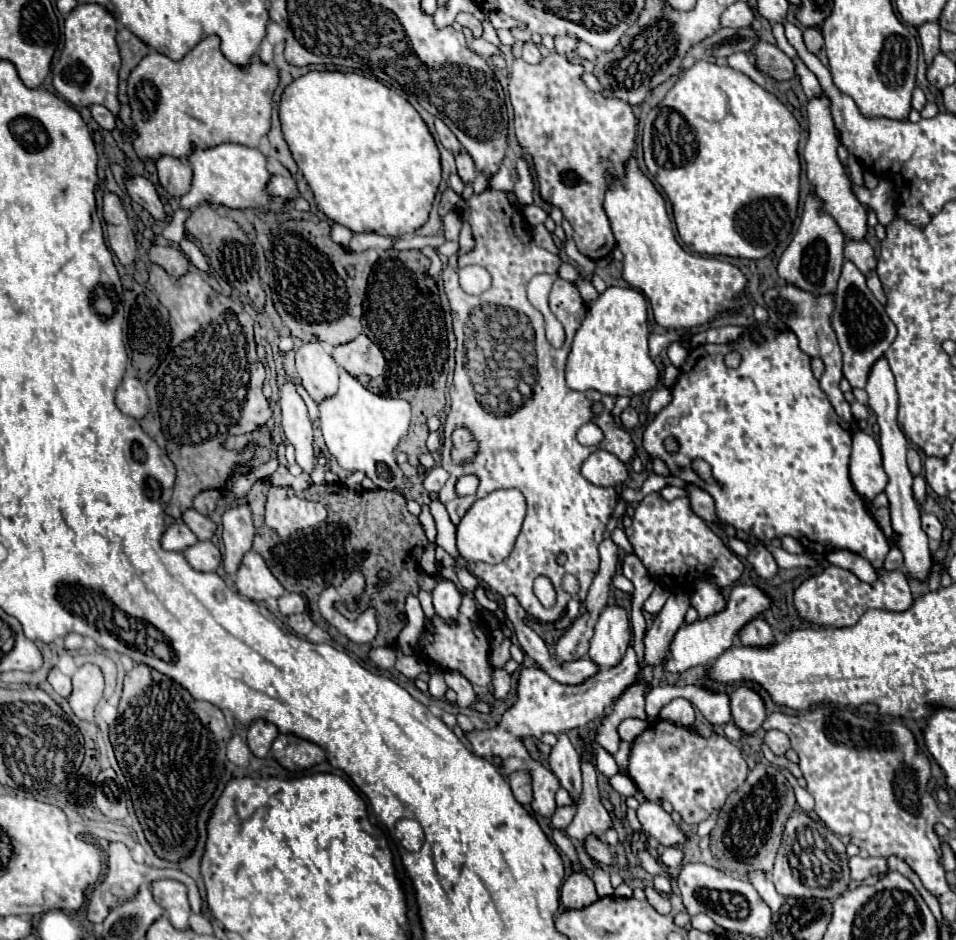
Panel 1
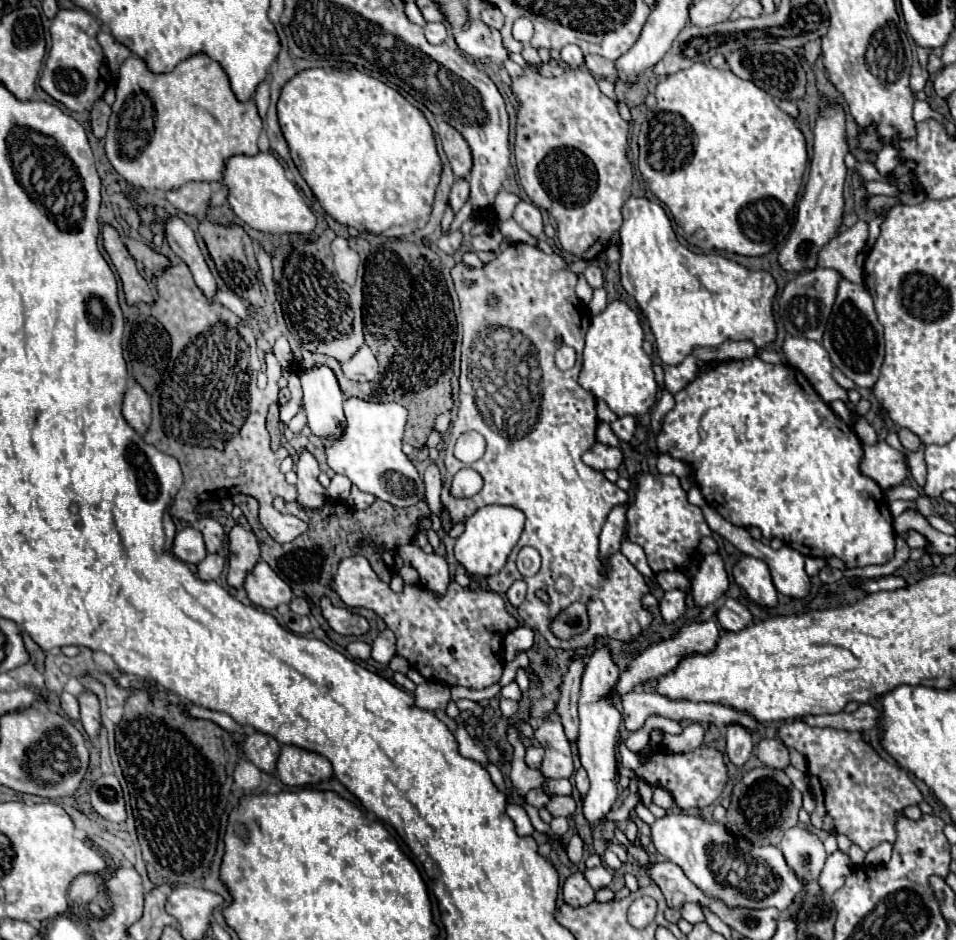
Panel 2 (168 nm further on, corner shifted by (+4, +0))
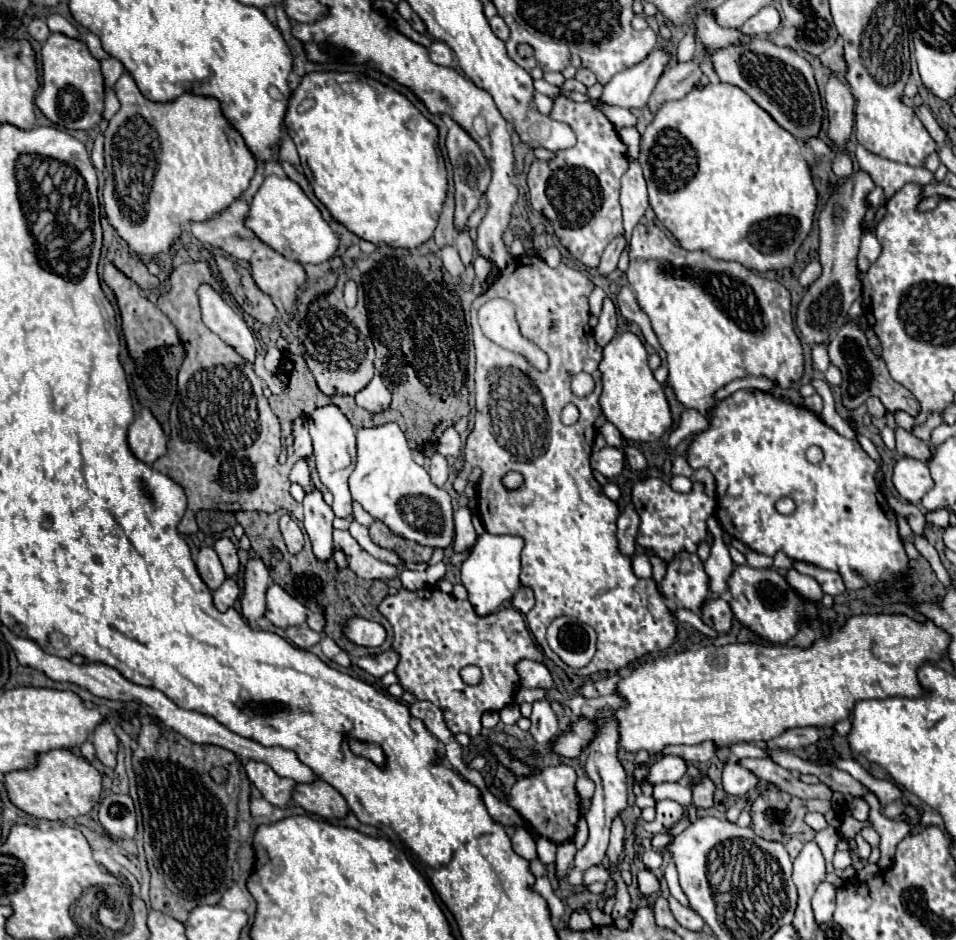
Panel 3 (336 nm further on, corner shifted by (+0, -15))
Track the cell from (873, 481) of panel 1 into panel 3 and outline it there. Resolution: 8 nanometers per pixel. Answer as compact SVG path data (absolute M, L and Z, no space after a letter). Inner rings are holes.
M915 458L897 460L893 468L893 486L907 502L919 502L933 488L929 466Z

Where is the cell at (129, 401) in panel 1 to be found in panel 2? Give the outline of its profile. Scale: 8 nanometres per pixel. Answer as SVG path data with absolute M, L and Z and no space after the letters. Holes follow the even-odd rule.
M133 385L125 391L123 397L123 417L125 421L139 433L143 435L149 429L151 423L151 403L149 395L141 385Z

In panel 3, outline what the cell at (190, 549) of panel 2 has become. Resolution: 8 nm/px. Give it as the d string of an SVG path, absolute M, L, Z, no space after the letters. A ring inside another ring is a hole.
M203 548L199 550L197 554L197 570L199 570L199 576L203 578L203 582L215 590L219 588L219 584L223 584L223 580L227 578L225 572L223 572L223 564L217 556L217 552L213 548Z

